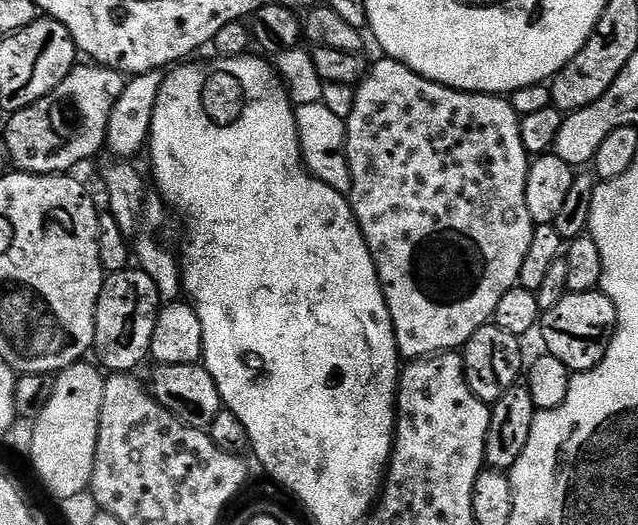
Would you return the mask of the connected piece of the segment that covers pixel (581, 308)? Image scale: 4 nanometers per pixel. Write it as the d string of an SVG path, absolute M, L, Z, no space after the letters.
M602 290L593 292L567 292L541 316L541 333L546 351L553 358L561 358L572 372L593 370L605 358L615 328L619 325L617 310L613 302Z

